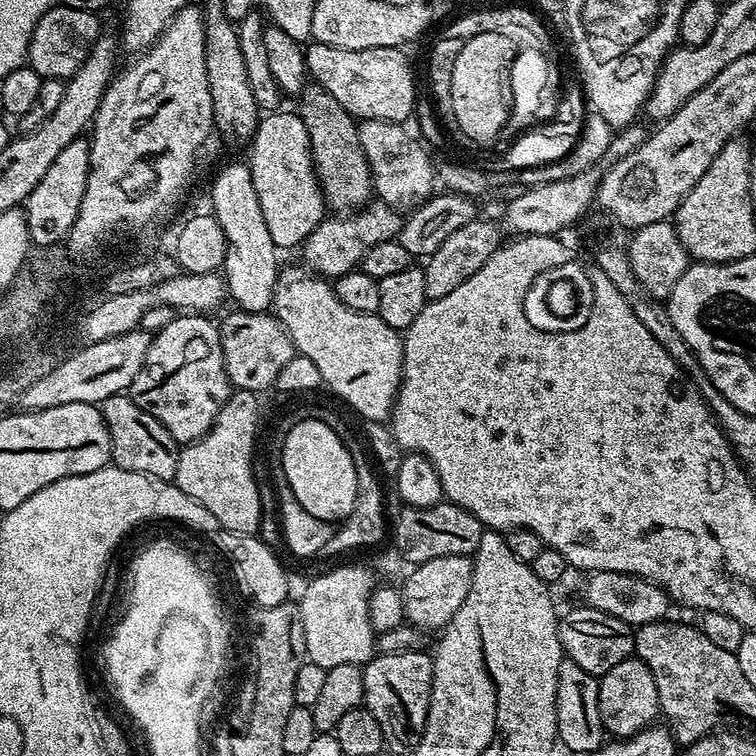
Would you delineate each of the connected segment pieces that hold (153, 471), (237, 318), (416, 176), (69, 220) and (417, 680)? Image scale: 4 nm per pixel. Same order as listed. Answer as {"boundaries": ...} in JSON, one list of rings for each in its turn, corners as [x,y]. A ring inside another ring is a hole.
{"boundaries":[[[[128,394],[106,398],[102,411],[112,443],[111,463],[115,467],[143,476],[153,476],[155,480],[175,481],[178,445],[170,430],[166,430],[166,426],[158,422],[158,418],[146,414],[146,410],[135,404]]],[[[232,310],[224,321],[219,321],[218,327],[222,342],[222,362],[229,385],[241,392],[263,394],[267,388],[271,389],[282,366],[286,366],[286,362],[297,355],[288,331],[280,325],[275,315],[268,312]]],[[[361,120],[356,125],[358,130],[358,142],[362,142],[362,150],[366,154],[366,162],[372,171],[372,186],[375,195],[381,201],[384,201],[395,210],[411,210],[424,203],[429,196],[433,195],[434,189],[437,187],[437,169],[432,164],[432,160],[428,157],[429,149],[425,147],[420,140],[410,138],[405,135],[403,126],[399,124],[391,124],[385,120]]],[[[81,138],[70,142],[54,162],[50,162],[50,170],[42,174],[42,182],[30,190],[27,200],[22,205],[24,221],[28,224],[28,238],[33,245],[56,244],[67,237],[68,232],[74,226],[74,222],[80,213],[82,198],[86,194],[86,182],[88,181],[88,153],[89,141]]],[[[388,652],[385,656],[373,655],[362,668],[364,674],[363,707],[378,718],[382,726],[384,743],[389,749],[400,752],[403,748],[415,749],[426,726],[426,714],[432,689],[432,658],[424,652]]]]}

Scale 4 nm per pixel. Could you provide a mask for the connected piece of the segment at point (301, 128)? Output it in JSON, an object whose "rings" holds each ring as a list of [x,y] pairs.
{"rings":[[[272,110],[261,119],[255,134],[250,141],[252,147],[252,181],[258,194],[258,206],[262,206],[262,218],[266,222],[266,230],[270,230],[270,238],[274,238],[277,249],[292,248],[303,245],[304,239],[325,219],[326,205],[324,192],[320,189],[320,181],[316,178],[316,168],[312,165],[310,138],[306,134],[306,126],[295,111]]]}

